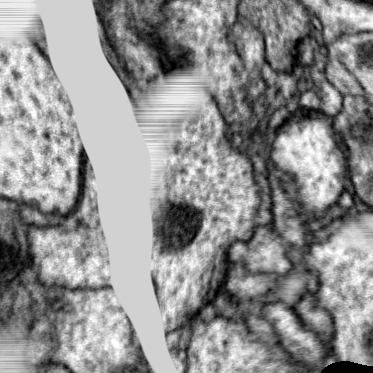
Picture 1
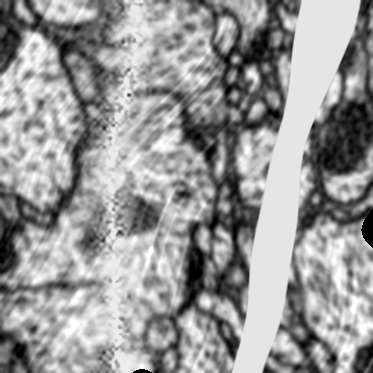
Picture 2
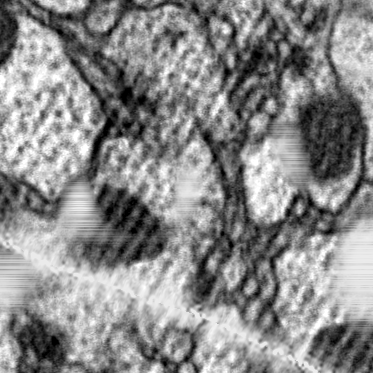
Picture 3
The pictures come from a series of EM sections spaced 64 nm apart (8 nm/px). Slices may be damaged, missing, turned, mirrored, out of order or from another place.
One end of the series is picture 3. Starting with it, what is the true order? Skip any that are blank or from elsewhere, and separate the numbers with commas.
3, 2, 1

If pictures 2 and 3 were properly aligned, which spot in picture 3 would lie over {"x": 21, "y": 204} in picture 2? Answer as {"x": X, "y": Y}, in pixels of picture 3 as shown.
{"x": 29, "y": 193}

